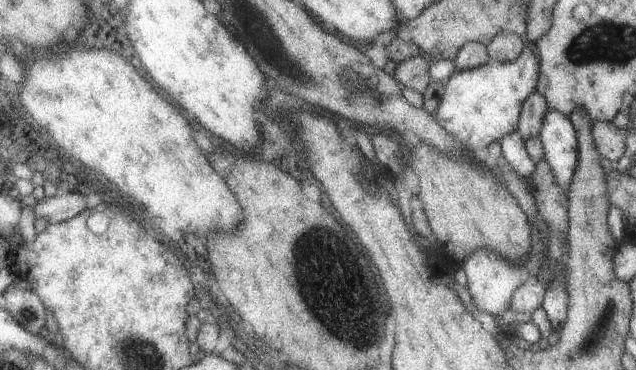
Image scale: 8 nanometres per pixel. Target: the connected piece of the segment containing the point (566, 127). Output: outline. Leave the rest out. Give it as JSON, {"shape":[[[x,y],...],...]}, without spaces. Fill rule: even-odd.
{"shape":[[[547,109],[539,132],[543,158],[550,165],[555,181],[567,192],[578,160],[577,138],[569,117]]]}

